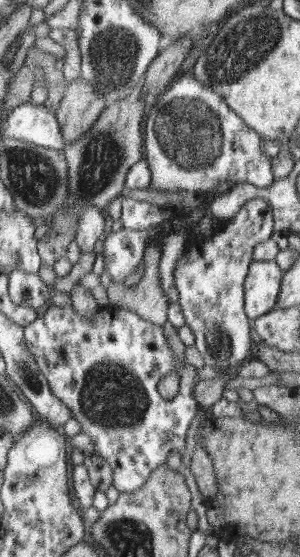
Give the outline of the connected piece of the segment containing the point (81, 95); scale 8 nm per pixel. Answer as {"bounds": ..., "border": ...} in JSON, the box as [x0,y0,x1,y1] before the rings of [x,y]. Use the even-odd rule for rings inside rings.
{"bounds":[55,76,107,145],"border":[[[81,76],[68,83],[66,95],[55,112],[66,145],[82,139],[96,125],[107,107],[104,96],[100,96]]]}

